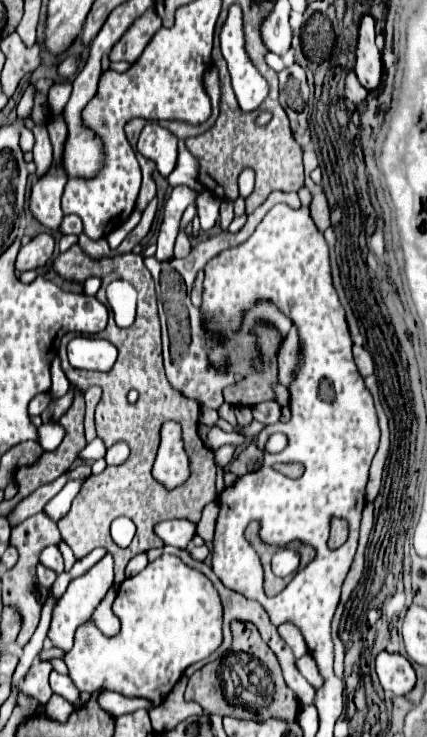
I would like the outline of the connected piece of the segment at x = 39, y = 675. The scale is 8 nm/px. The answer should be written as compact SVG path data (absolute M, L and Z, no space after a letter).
M40 662L38 666L30 668L24 684L22 684L22 694L28 694L32 698L38 700L38 704L46 704L52 696L52 688L48 684L48 674L52 672L52 664L50 662Z

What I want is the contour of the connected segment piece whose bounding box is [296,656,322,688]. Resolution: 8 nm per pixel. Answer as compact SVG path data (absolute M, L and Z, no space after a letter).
M302 656L296 660L296 666L300 670L300 674L314 686L314 688L320 688L322 686L322 676L314 664L314 660L310 656Z

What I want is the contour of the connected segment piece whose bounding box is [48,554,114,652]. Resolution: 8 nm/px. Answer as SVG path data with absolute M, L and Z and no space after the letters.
M106 554L98 564L94 564L86 574L82 574L80 578L74 578L68 586L68 590L64 592L64 596L56 602L54 606L54 614L52 614L52 622L50 622L50 630L48 630L48 638L52 640L52 644L64 652L68 652L72 648L72 640L74 640L74 630L84 624L86 620L90 620L92 612L96 610L96 606L102 602L102 598L106 596L106 592L110 590L110 586L114 584L114 562L112 556Z

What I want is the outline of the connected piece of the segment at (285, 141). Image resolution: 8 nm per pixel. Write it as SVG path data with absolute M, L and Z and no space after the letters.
M250 32L246 38L246 50L248 58L252 58L252 64L260 70L260 74L266 78L270 92L268 98L264 100L264 108L272 112L272 120L268 126L260 128L254 124L254 118L258 112L242 112L232 86L230 86L230 74L224 64L218 66L220 74L220 116L214 122L210 130L196 138L186 140L186 148L192 152L192 156L198 158L200 162L200 180L206 190L214 192L222 200L236 200L236 178L238 174L246 168L252 166L256 170L256 188L254 192L246 198L246 214L254 212L274 190L280 192L298 192L300 186L304 186L304 168L302 168L302 150L294 142L290 126L288 126L288 116L278 104L278 74L266 66L264 54L266 48L260 40L258 32Z

